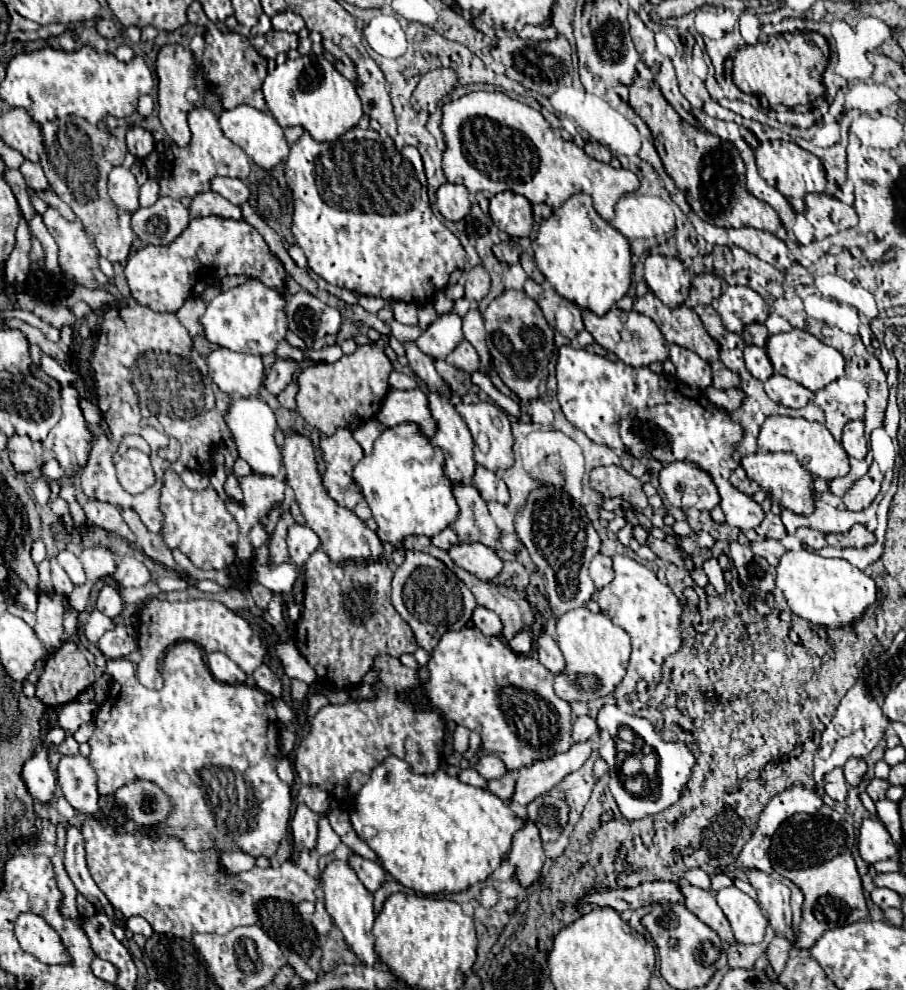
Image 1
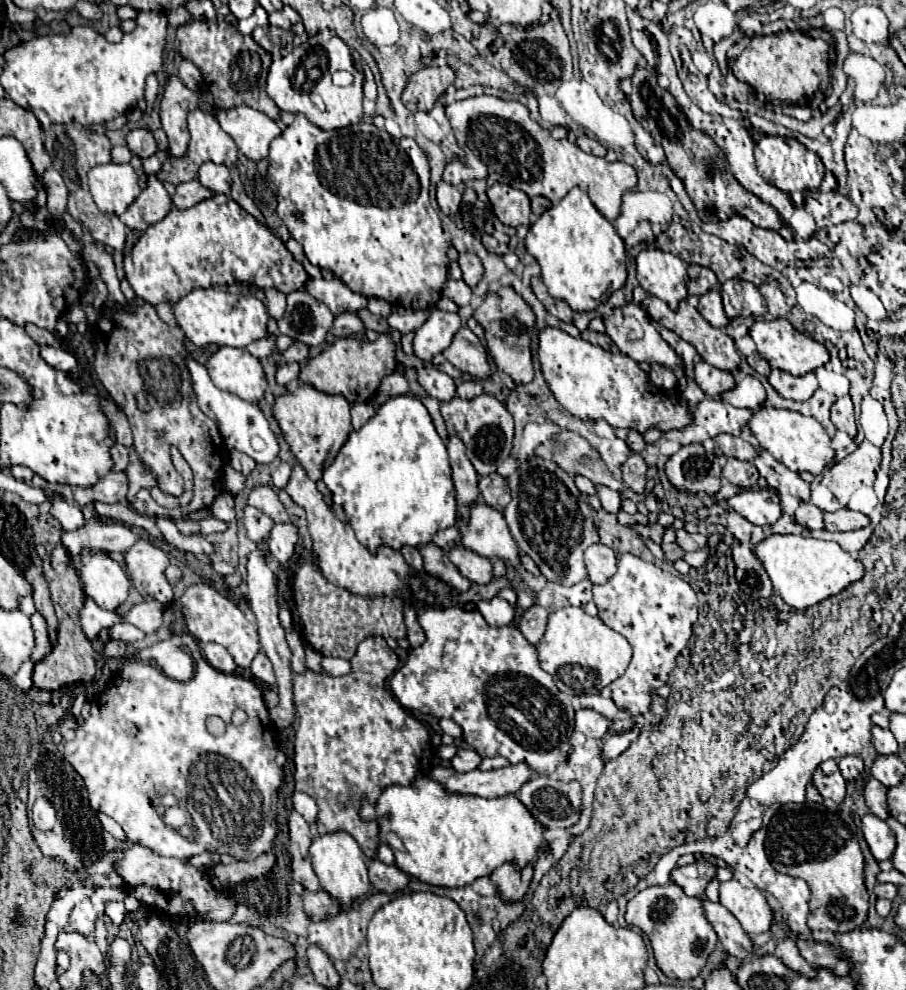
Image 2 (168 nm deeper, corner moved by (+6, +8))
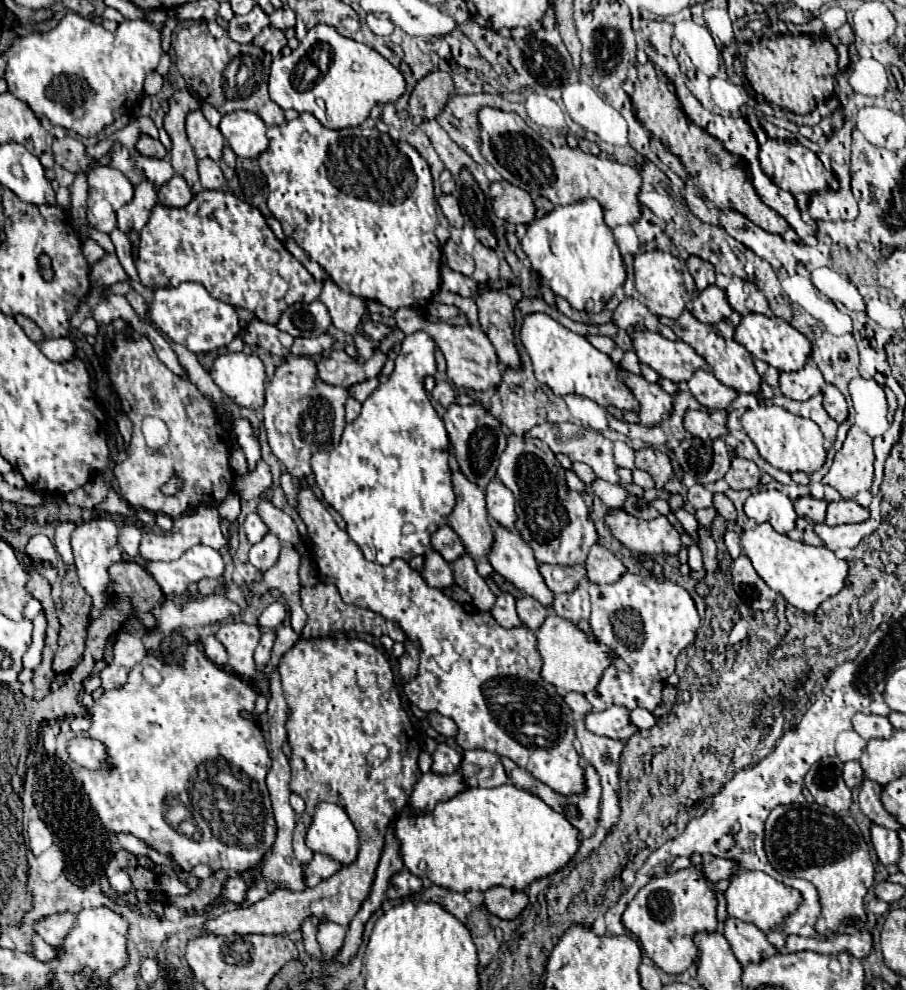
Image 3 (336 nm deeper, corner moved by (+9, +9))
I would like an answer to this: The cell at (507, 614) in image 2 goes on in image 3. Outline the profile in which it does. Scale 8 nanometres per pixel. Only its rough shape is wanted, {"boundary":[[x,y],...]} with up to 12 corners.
{"boundary":[[514,596],[496,598],[490,614],[504,628],[522,626]]}

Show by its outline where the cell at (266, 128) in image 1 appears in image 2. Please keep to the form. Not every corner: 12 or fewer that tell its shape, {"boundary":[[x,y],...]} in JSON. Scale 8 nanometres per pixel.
{"boundary":[[247,105],[219,111],[221,129],[253,161],[281,133]]}

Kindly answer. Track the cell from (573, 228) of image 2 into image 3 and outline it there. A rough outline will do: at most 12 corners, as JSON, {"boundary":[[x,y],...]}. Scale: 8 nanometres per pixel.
{"boundary":[[594,198],[530,222],[532,270],[580,312],[626,280]]}

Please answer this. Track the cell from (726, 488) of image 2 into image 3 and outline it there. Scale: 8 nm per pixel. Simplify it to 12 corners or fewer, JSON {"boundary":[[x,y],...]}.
{"boundary":[[694,484],[688,502],[694,508],[712,506],[714,492]]}

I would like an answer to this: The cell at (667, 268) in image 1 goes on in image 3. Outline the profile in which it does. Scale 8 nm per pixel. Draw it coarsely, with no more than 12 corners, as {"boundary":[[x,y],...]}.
{"boundary":[[634,258],[636,290],[656,316],[678,318],[696,292],[686,262]]}

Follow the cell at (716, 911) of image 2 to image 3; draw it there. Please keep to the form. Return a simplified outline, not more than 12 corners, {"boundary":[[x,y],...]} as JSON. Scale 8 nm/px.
{"boundary":[[724,920],[724,938],[742,966],[776,954],[764,932]]}

